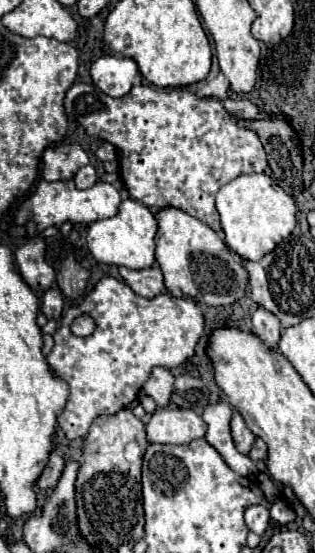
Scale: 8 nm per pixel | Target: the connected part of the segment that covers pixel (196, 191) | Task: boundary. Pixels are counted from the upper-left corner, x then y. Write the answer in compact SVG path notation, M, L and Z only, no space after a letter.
M73 83L73 87L69 87L69 91L65 93L63 107L65 115L69 119L75 119L87 135L101 141L105 139L117 147L121 179L133 199L153 209L161 209L167 205L183 209L215 231L221 231L219 213L215 209L215 193L219 191L219 187L239 175L263 173L267 167L265 149L255 131L241 129L237 125L237 117L229 115L219 101L199 99L195 93L183 87L155 89L151 85L135 85L125 97L113 99L101 93L101 89L95 85Z

